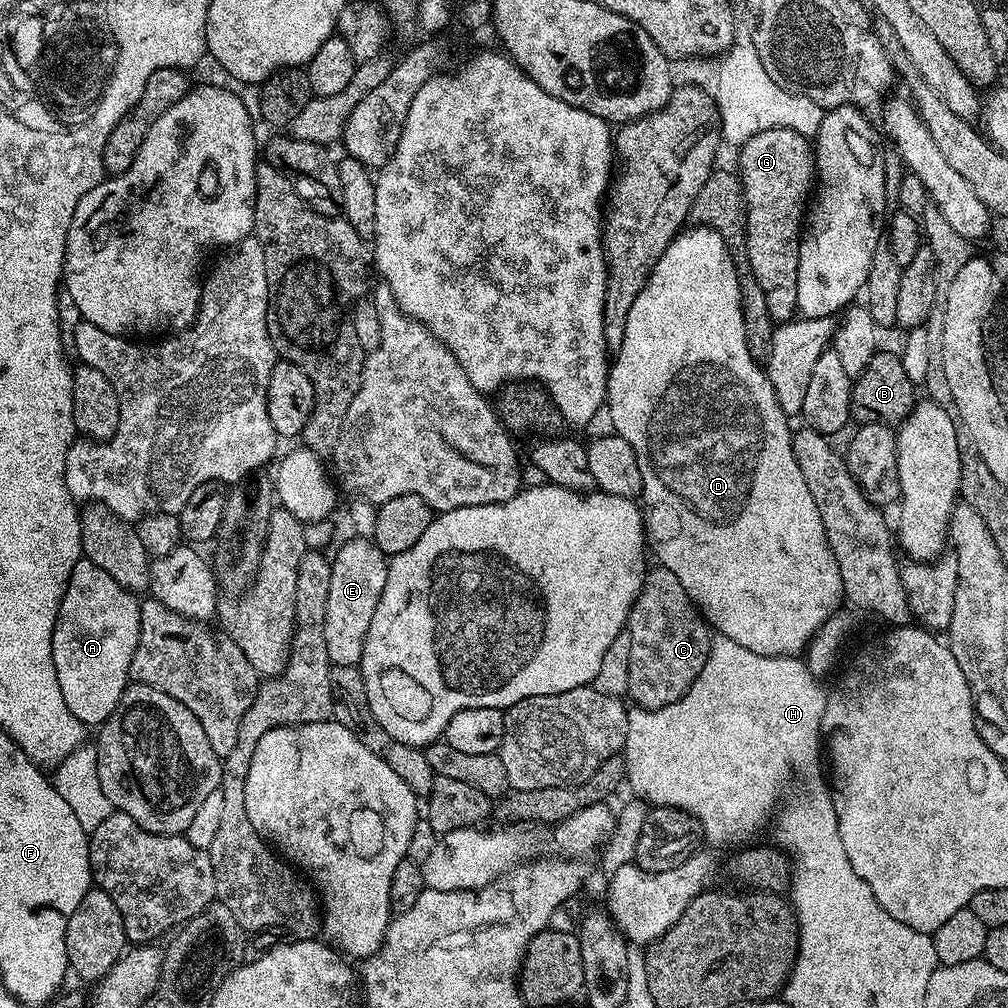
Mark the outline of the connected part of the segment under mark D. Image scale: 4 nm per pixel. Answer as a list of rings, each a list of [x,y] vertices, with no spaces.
[[[703,226],[685,227],[679,235],[668,243],[666,250],[660,255],[660,259],[657,260],[656,265],[649,272],[646,286],[640,291],[638,298],[634,298],[634,306],[630,306],[630,314],[626,318],[626,334],[622,338],[622,346],[615,349],[614,359],[611,361],[608,369],[608,398],[606,406],[610,410],[610,418],[614,418],[615,435],[626,438],[626,442],[630,442],[630,446],[638,458],[638,470],[642,474],[642,519],[646,533],[646,544],[650,549],[651,555],[653,552],[660,559],[657,560],[659,567],[666,568],[676,575],[678,582],[682,582],[682,590],[686,590],[686,594],[692,599],[693,604],[699,608],[701,616],[719,635],[738,642],[738,646],[746,646],[746,650],[754,650],[754,654],[799,657],[807,649],[816,631],[839,609],[836,607],[839,606],[840,600],[842,604],[842,601],[845,599],[842,574],[838,570],[838,562],[828,545],[826,530],[822,526],[822,514],[818,514],[818,506],[814,506],[814,498],[810,494],[810,489],[806,487],[806,478],[802,478],[802,470],[798,470],[798,458],[794,458],[794,450],[792,449],[794,428],[793,425],[788,425],[791,424],[790,417],[782,410],[782,406],[778,406],[778,398],[774,394],[774,386],[770,386],[767,371],[762,367],[761,361],[757,357],[752,356],[746,346],[744,306],[740,302],[741,273],[739,271],[736,272],[736,264],[732,261],[732,256],[728,252],[731,252],[729,245],[724,243],[723,238],[714,229]]]

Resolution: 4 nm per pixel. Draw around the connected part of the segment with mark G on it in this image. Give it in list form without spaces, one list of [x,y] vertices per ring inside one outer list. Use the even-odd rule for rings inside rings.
[[[771,128],[754,134],[749,140],[739,145],[740,168],[738,175],[744,195],[744,227],[742,245],[748,255],[747,271],[758,278],[762,294],[766,294],[766,310],[770,310],[773,321],[787,322],[797,315],[798,309],[798,254],[802,225],[806,220],[806,205],[814,192],[816,175],[816,153],[814,144],[807,136],[789,128]]]

